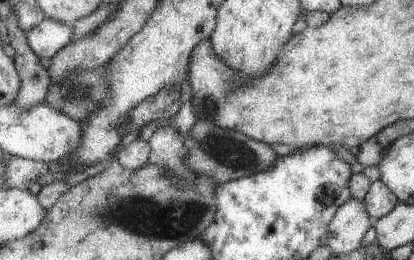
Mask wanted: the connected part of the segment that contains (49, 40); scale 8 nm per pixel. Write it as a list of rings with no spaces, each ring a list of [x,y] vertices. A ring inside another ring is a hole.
[[[44,18],[40,24],[27,31],[27,35],[32,50],[45,59],[51,59],[61,48],[74,41],[71,23],[62,24],[49,18]]]

